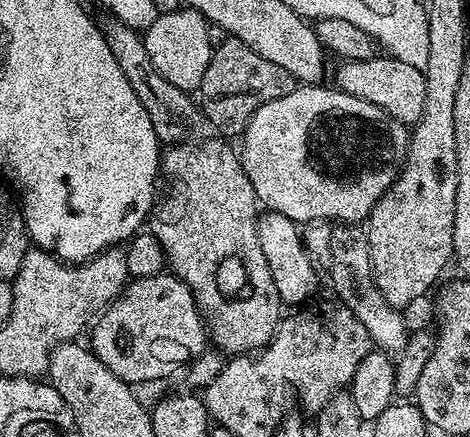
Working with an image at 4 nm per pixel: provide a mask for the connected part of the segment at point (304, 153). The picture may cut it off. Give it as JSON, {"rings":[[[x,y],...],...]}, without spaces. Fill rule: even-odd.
{"rings":[[[300,84],[289,95],[281,95],[281,99],[273,99],[265,103],[249,119],[249,127],[241,138],[241,160],[245,175],[249,175],[249,183],[253,183],[255,200],[264,210],[285,215],[291,221],[304,223],[303,221],[339,221],[335,223],[363,223],[373,211],[373,207],[385,191],[399,178],[399,170],[403,168],[403,160],[407,158],[409,144],[409,129],[406,124],[399,122],[393,115],[387,114],[381,107],[373,107],[373,103],[365,103],[365,99],[357,99],[353,95],[344,93],[338,87],[326,89],[326,84],[318,85]]]}

